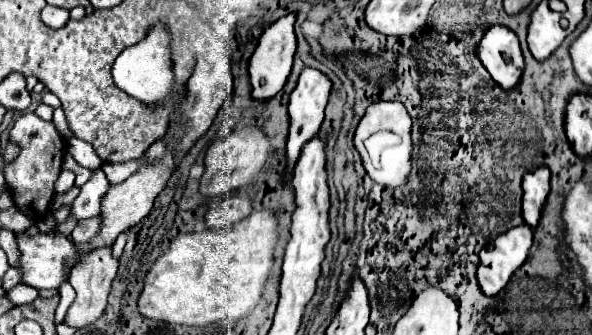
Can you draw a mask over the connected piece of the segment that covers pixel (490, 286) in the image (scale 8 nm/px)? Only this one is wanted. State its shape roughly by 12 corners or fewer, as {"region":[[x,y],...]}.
{"region":[[522,224],[480,250],[478,286],[496,296],[524,264],[532,228]]}

